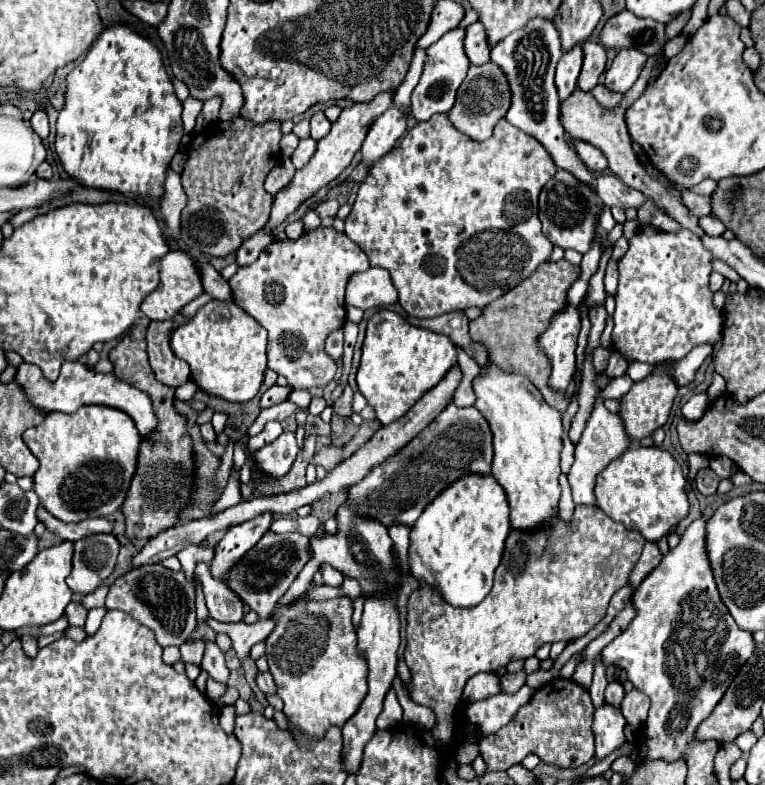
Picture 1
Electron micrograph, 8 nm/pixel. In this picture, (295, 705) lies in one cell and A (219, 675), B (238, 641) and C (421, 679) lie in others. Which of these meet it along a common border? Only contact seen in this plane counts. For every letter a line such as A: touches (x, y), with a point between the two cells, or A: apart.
A: apart
B: touches (272, 629)
C: apart

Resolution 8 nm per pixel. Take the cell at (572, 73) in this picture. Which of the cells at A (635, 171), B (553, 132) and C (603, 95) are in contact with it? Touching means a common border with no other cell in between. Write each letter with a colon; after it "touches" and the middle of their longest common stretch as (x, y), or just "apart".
A: touches (568, 95)
B: touches (554, 77)
C: apart

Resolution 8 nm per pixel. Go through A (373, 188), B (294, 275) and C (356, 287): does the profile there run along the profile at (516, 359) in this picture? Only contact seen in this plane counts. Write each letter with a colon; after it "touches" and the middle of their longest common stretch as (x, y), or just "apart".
A: touches (517, 284)
B: apart
C: apart

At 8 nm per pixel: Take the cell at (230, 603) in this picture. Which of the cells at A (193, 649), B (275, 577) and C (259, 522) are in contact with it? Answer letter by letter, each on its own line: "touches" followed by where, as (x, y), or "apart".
A: apart
B: touches (233, 592)
C: touches (213, 575)

